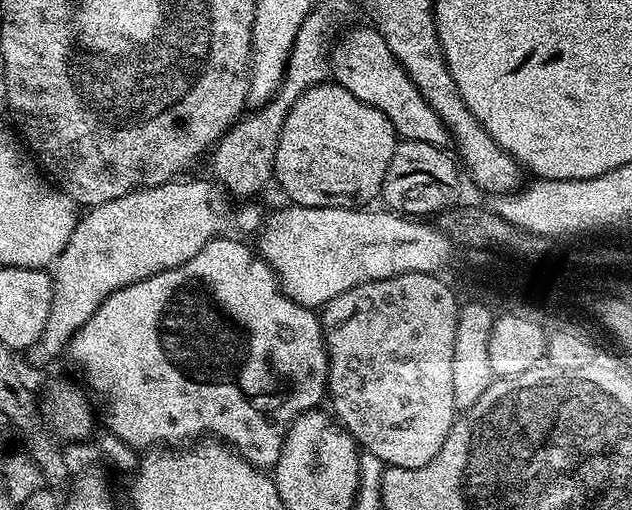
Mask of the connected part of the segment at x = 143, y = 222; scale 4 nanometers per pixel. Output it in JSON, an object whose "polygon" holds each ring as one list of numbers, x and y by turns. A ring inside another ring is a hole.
{"polygon":[[181,178,155,187,138,188,121,198,94,205,78,219,75,230,68,239,67,246,57,257,51,275,53,288,50,313,47,314,43,334,27,350,30,364,35,368,49,365,60,353,63,354,69,340,91,318,91,314,115,290,134,284,143,278,154,276,165,269,173,269,190,261,210,240,218,239,235,226,241,232,256,233,264,223,265,214,260,208,247,204,233,210,228,193,214,181,185,180]]}

